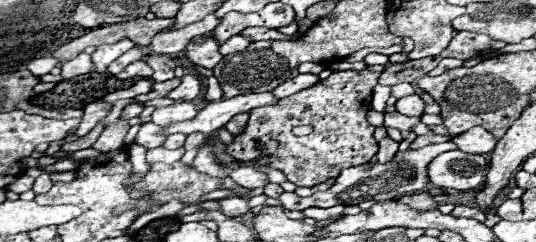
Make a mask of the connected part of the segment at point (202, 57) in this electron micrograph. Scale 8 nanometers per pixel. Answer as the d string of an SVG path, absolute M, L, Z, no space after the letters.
M205 35L205 41L203 43L193 43L189 41L187 47L185 47L185 55L191 63L195 65L201 65L205 69L213 69L219 61L221 61L221 53L219 53L219 43Z

